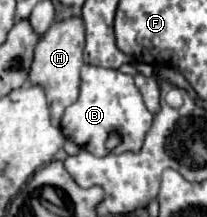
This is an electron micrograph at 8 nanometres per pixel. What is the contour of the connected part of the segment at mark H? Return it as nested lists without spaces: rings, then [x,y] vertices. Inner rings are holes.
[[[71,17],[67,21],[53,23],[49,31],[39,39],[35,47],[35,57],[29,71],[29,83],[43,87],[47,103],[51,107],[51,123],[59,127],[63,111],[77,101],[81,87],[81,65],[83,65],[83,47],[85,47],[85,25],[81,17]]]

